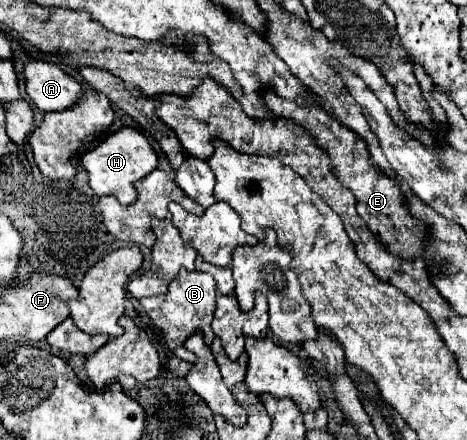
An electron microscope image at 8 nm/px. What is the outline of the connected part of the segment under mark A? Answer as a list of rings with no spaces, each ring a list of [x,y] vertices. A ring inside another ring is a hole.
[[[32,60],[24,68],[24,76],[30,100],[44,114],[72,108],[72,104],[76,104],[84,94],[80,82],[52,62]]]

